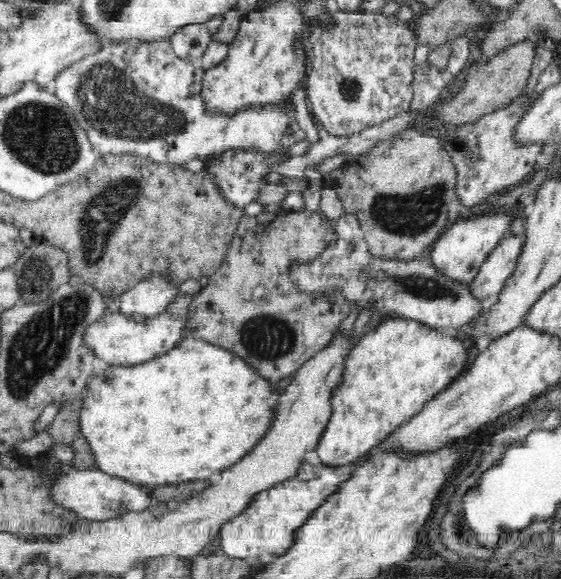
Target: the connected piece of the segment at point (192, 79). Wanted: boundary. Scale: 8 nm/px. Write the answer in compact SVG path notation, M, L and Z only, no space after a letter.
M123 39L115 40L112 42L106 42L104 47L95 55L88 55L85 58L81 58L79 61L72 63L69 67L59 72L55 79L55 94L62 99L63 103L69 105L75 111L75 116L81 124L81 127L87 130L87 137L95 151L99 154L122 154L125 152L131 152L139 154L144 158L149 158L156 164L183 164L187 163L191 158L195 156L201 156L203 161L211 159L212 156L217 155L219 152L227 148L245 147L245 146L257 146L261 148L267 154L279 151L280 148L288 148L293 143L299 143L299 141L305 141L307 134L301 129L301 125L297 123L295 101L289 97L288 100L281 100L279 103L267 103L263 105L249 105L249 107L243 107L237 112L233 112L228 115L226 112L212 112L208 107L208 103L203 96L203 79L205 79L206 69L200 62L183 59L175 54L172 44L168 39L158 40L144 40L144 39Z

